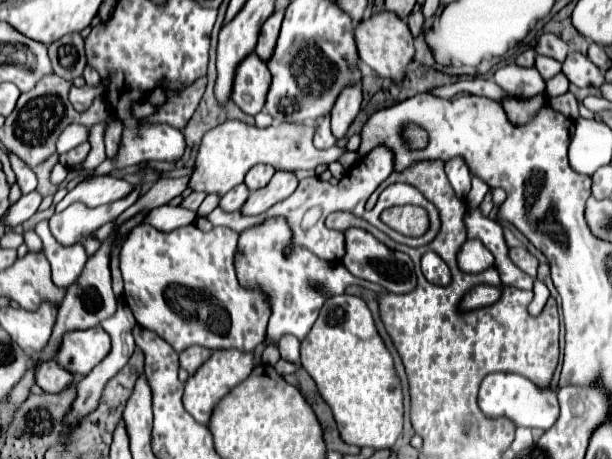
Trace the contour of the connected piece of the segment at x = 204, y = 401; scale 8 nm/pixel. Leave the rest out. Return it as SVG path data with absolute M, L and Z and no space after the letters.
M216 350L210 356L210 362L204 362L204 366L192 374L186 382L186 390L184 390L184 408L194 416L196 422L200 424L208 424L214 406L234 388L238 386L242 380L246 380L252 372L254 364L252 364L252 352L250 354L242 354L238 350Z

